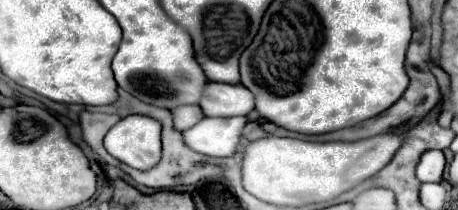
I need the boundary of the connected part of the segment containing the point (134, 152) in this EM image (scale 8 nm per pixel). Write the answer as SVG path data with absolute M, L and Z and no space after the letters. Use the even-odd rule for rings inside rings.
M132 114L116 122L104 136L104 148L136 170L148 170L160 160L162 126L150 116Z

